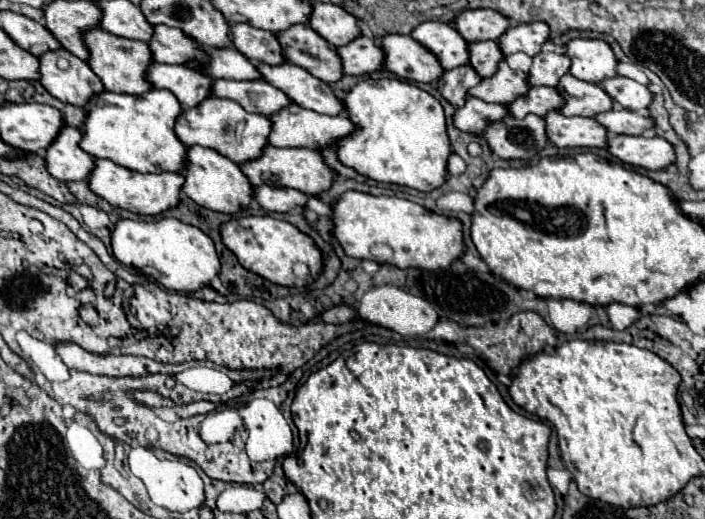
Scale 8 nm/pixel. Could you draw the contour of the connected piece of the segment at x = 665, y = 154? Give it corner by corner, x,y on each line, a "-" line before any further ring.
608,136
610,152
620,158
626,164
640,166
646,170
664,170
670,164
674,164
674,146
666,142
666,138
654,136
654,138
644,138
644,136

